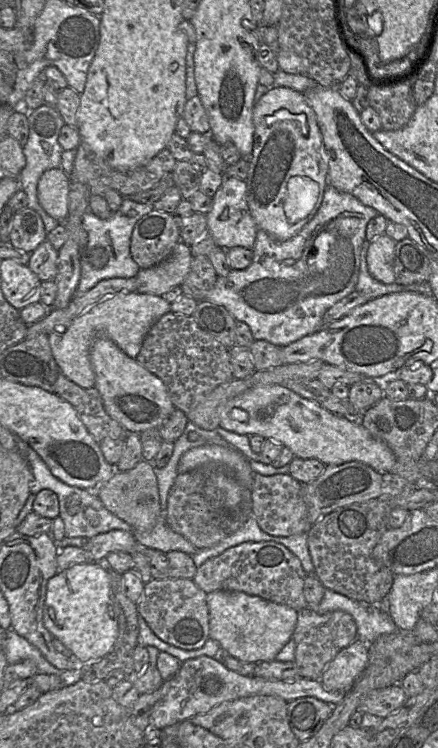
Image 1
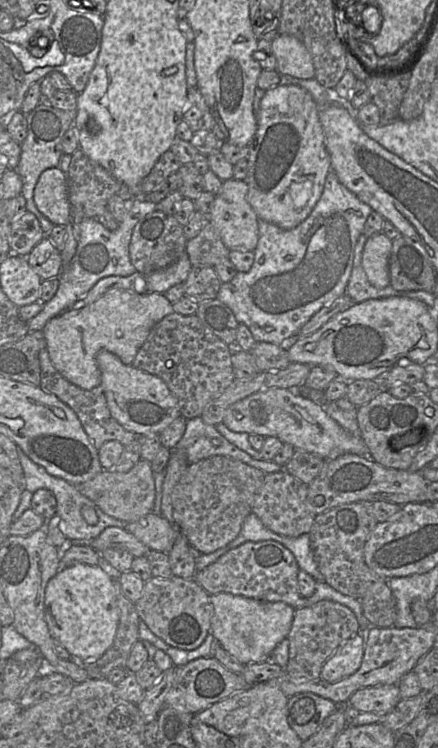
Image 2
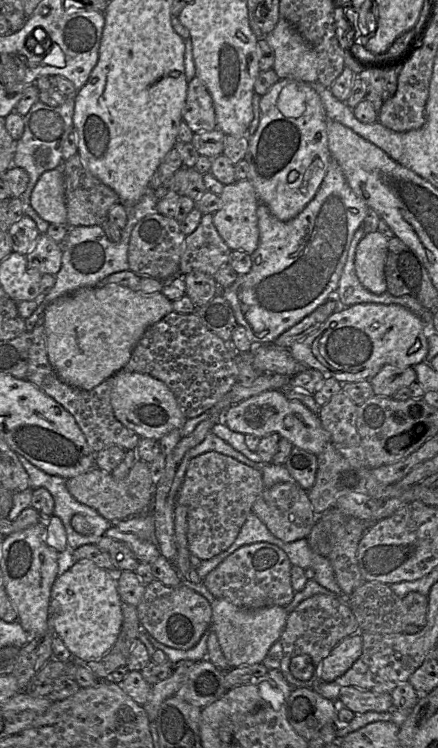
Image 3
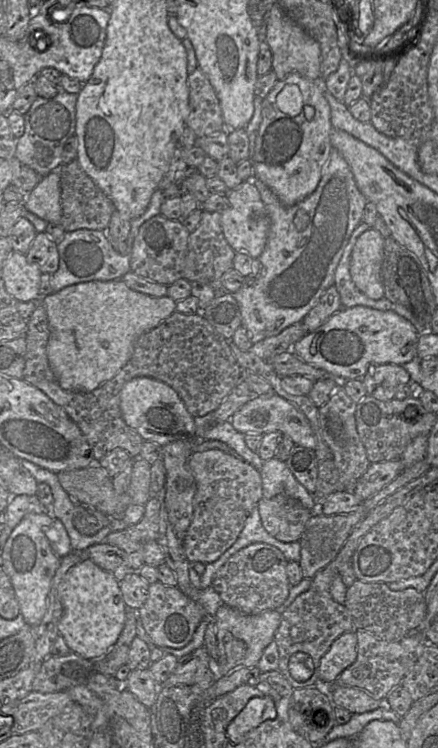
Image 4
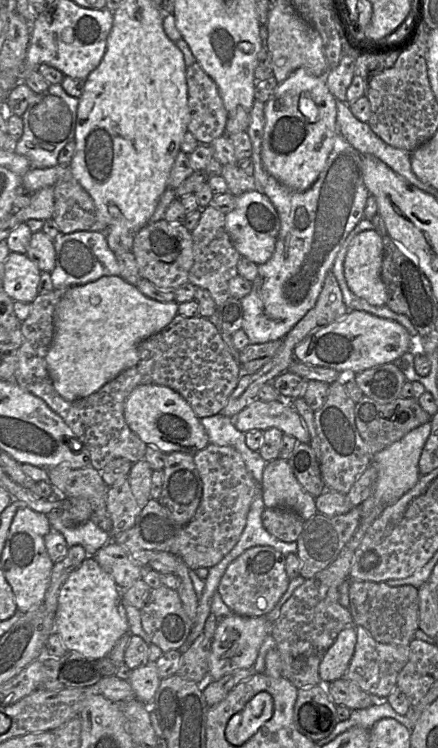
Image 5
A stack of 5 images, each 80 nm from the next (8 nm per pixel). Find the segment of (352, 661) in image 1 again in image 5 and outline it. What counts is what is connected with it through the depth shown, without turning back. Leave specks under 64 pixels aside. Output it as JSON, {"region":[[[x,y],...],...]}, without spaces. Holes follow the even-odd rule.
{"region":[[[354,626],[343,629],[329,648],[319,667],[322,683],[332,683],[344,677],[355,652],[357,631]]]}

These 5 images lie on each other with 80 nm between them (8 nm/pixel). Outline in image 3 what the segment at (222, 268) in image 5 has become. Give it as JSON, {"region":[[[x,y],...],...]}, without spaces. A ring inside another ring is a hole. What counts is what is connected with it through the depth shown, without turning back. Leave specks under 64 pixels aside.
{"region":[[[204,214],[196,230],[185,238],[179,274],[199,271],[214,276],[223,265],[229,264],[230,253],[213,223],[213,214]]]}

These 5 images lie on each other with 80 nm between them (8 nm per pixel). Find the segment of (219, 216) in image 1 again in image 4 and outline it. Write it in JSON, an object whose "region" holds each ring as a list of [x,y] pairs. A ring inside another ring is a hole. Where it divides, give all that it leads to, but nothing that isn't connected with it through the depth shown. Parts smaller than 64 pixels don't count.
{"region":[[[244,180],[235,189],[228,190],[226,196],[229,206],[221,212],[220,222],[228,244],[236,253],[247,253],[254,259],[258,258],[266,246],[270,228],[270,217],[258,189],[251,180]]]}

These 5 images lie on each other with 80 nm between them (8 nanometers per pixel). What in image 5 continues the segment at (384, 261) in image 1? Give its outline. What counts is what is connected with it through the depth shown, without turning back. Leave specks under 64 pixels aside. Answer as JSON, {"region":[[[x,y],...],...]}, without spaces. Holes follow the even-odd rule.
{"region":[[[365,230],[357,234],[352,240],[344,261],[344,274],[350,290],[358,297],[374,306],[385,306],[387,293],[381,279],[383,261],[382,237],[376,230]]]}

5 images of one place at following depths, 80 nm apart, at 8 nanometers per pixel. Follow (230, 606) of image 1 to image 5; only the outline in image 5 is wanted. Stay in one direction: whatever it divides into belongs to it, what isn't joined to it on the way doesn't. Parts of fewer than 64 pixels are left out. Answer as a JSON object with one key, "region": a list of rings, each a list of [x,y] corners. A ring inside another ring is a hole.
{"region":[[[236,613],[221,618],[212,638],[209,657],[209,681],[217,681],[238,670],[252,668],[257,660],[264,639],[271,634],[273,623],[265,616],[246,617]]]}

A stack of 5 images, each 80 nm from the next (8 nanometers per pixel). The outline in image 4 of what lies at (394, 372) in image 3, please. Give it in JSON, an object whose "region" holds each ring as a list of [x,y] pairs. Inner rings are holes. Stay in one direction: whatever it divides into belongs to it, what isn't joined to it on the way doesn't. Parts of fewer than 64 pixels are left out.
{"region":[[[380,364],[371,367],[362,378],[368,395],[387,401],[395,398],[396,392],[411,381],[409,372],[398,364]]]}

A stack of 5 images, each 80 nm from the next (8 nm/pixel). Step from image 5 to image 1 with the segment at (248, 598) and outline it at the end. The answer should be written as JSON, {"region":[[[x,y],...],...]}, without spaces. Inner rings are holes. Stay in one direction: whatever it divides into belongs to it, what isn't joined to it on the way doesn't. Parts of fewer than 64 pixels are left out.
{"region":[[[261,541],[244,542],[209,558],[197,568],[193,580],[205,593],[239,591],[299,611],[307,607],[303,590],[306,575],[298,557],[287,547],[274,541]]]}

